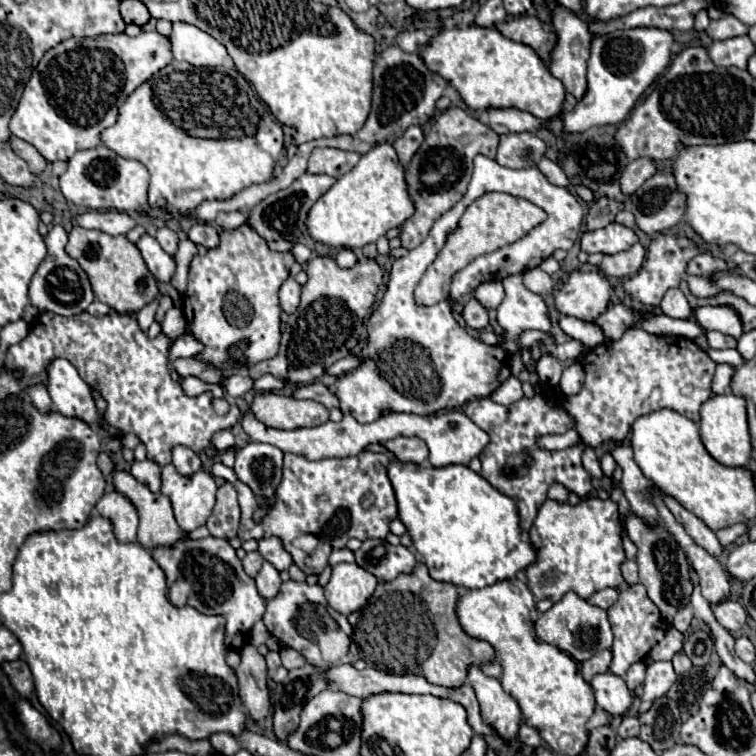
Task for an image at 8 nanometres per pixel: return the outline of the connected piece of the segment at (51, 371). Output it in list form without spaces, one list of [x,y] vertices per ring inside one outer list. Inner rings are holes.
[[[64,359],[48,365],[48,393],[58,413],[82,419],[84,423],[100,429],[102,419],[90,391],[90,385],[78,375],[76,367]]]

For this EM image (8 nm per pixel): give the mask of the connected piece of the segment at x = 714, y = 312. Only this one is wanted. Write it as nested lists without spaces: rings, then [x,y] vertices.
[[[712,305],[700,307],[700,309],[694,311],[694,317],[706,331],[716,329],[716,331],[720,331],[724,335],[734,337],[734,339],[738,339],[742,335],[740,319],[728,307],[712,307]]]

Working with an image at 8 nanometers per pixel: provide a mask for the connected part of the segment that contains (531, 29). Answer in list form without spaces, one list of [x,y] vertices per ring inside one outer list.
[[[512,17],[512,19],[498,23],[496,29],[512,41],[530,45],[548,63],[550,51],[556,45],[556,35],[548,29],[544,33],[544,27],[536,17]]]

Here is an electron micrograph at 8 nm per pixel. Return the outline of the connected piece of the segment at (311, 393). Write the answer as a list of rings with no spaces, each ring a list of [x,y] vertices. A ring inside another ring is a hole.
[[[310,383],[310,385],[304,385],[300,387],[292,397],[296,399],[314,399],[314,401],[320,401],[324,407],[332,409],[332,407],[338,407],[338,397],[336,393],[330,391],[330,387],[326,387],[324,383]]]

